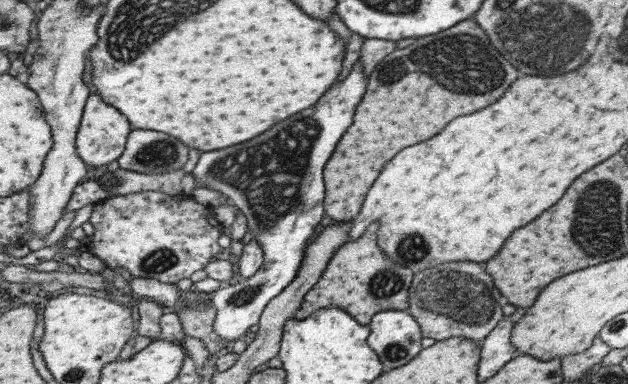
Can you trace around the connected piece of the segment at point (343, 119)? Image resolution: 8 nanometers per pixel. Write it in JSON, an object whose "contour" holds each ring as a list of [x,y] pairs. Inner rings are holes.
{"contour":[[[357,61],[341,82],[333,84],[317,100],[315,110],[307,108],[303,112],[297,112],[289,116],[287,120],[269,128],[265,134],[259,134],[243,144],[221,148],[219,152],[215,150],[203,152],[199,156],[199,162],[196,162],[192,169],[192,175],[198,182],[198,187],[215,190],[225,196],[245,216],[251,239],[256,240],[264,252],[262,265],[251,276],[233,287],[218,288],[212,292],[213,297],[209,301],[215,309],[212,329],[218,338],[225,341],[225,344],[237,341],[249,330],[250,326],[256,324],[264,306],[295,278],[304,255],[304,248],[307,247],[307,240],[313,236],[313,230],[324,214],[322,203],[325,196],[321,168],[331,156],[335,142],[349,128],[353,120],[353,110],[365,92],[365,84],[367,84],[367,78],[363,76],[360,62]],[[299,170],[309,170],[309,174],[303,174],[303,180],[297,180]]]}

